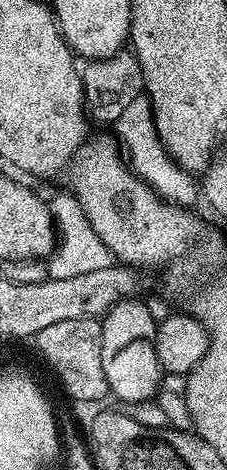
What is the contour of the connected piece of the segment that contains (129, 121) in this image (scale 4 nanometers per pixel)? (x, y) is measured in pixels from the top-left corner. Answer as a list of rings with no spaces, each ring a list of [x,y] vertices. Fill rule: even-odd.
[[[140,96],[133,100],[129,108],[126,108],[125,112],[116,118],[113,123],[113,134],[133,173],[145,185],[152,186],[165,202],[174,202],[188,208],[194,207],[195,194],[197,198],[196,179],[187,170],[180,168],[177,160],[162,143],[155,117],[151,111],[151,103],[146,97]]]

